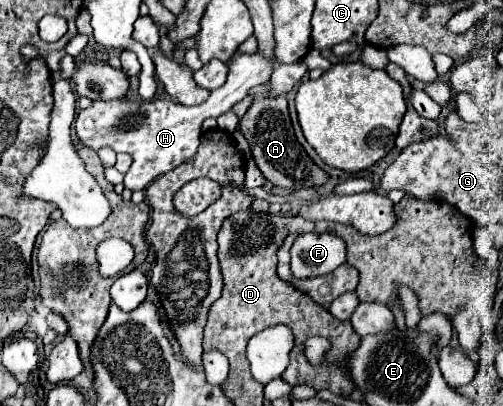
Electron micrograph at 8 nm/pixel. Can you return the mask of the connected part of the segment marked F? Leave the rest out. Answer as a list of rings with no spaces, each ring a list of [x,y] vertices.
[[[331,233],[299,235],[291,247],[291,273],[297,279],[329,275],[345,263],[345,243]]]

